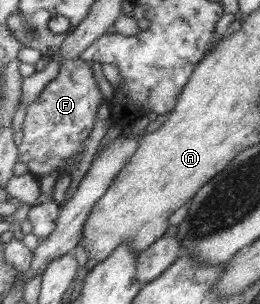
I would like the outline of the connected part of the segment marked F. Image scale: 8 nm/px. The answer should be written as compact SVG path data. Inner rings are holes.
M77 56L58 59L58 72L55 78L50 80L41 94L29 104L28 108L25 108L21 127L22 138L18 145L18 161L23 162L27 166L28 172L37 178L46 178L55 169L58 175L70 174L69 165L81 153L81 143L89 135L89 131L95 123L97 107L105 102L108 101L99 93L92 70L84 60Z

